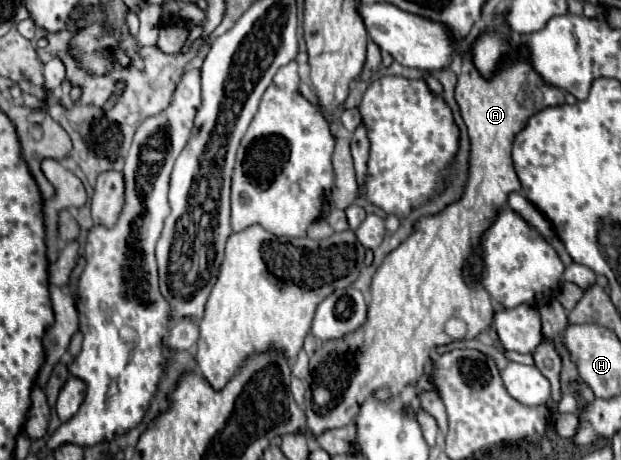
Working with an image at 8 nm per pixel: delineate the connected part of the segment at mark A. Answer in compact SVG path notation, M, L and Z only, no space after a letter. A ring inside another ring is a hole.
M464 55L462 59L462 73L458 77L456 85L456 103L460 107L460 115L468 127L470 137L470 165L468 165L468 179L464 193L458 201L446 205L440 213L424 215L416 221L414 231L404 239L394 251L390 251L384 259L384 263L378 267L378 271L372 277L372 299L368 305L368 319L362 327L358 327L352 333L346 333L342 339L330 339L324 341L314 355L310 357L310 373L312 373L312 405L308 407L308 429L312 435L318 435L326 429L336 429L348 425L362 401L368 395L376 395L380 399L396 397L402 393L406 385L416 383L422 377L422 367L430 359L432 351L440 345L448 345L448 335L444 333L444 323L450 317L460 317L468 323L468 337L474 339L480 333L488 333L492 327L492 299L478 287L466 287L464 271L466 255L474 251L474 243L478 243L478 235L492 223L494 211L500 209L510 191L520 191L522 185L514 173L514 167L510 163L510 151L514 145L516 135L526 127L528 119L538 111L546 107L558 107L564 105L564 93L556 87L544 85L540 75L530 67L528 61L518 59L514 63L504 63L502 69L492 79L482 79L478 75L476 67L472 65L470 55ZM316 391L326 391L326 403L316 405Z

